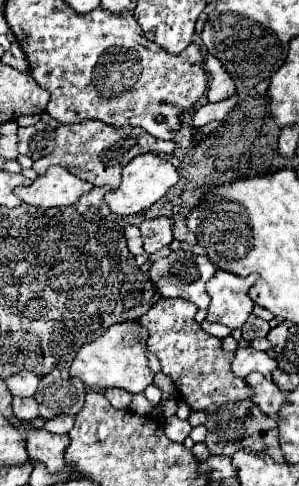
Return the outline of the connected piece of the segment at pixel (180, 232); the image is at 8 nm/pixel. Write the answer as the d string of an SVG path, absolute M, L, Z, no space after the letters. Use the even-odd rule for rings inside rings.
M181 216L173 218L173 234L175 234L175 240L179 240L183 244L191 244L191 246L197 244L197 238L193 236L193 232L189 232L185 218L181 218Z

